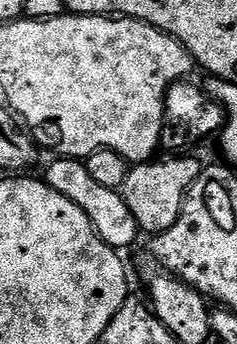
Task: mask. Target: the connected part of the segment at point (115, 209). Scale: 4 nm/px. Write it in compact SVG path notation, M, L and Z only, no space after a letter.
M55 158L52 164L47 168L45 182L57 194L65 194L73 206L81 206L85 218L93 226L93 230L99 235L111 248L124 250L134 242L138 236L141 236L141 229L137 218L133 218L133 210L125 206L125 198L122 191L118 188L101 186L87 169L86 163L79 158Z

